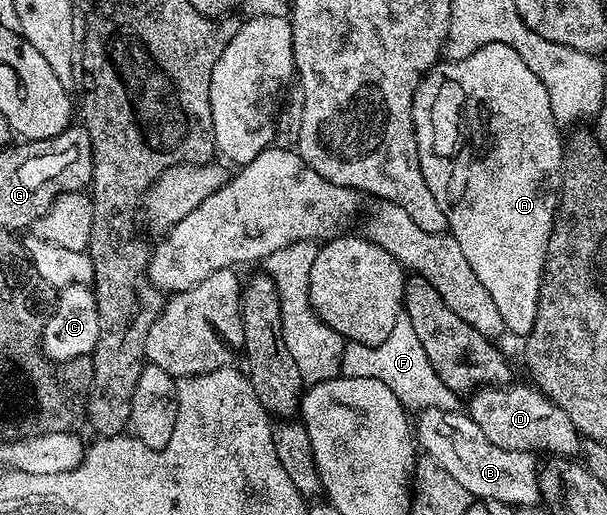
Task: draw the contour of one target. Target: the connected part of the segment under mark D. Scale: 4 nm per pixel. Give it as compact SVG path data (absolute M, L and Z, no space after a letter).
M512 383L478 388L469 398L467 413L497 448L573 457L581 449L581 434L571 417L549 398L526 384Z

